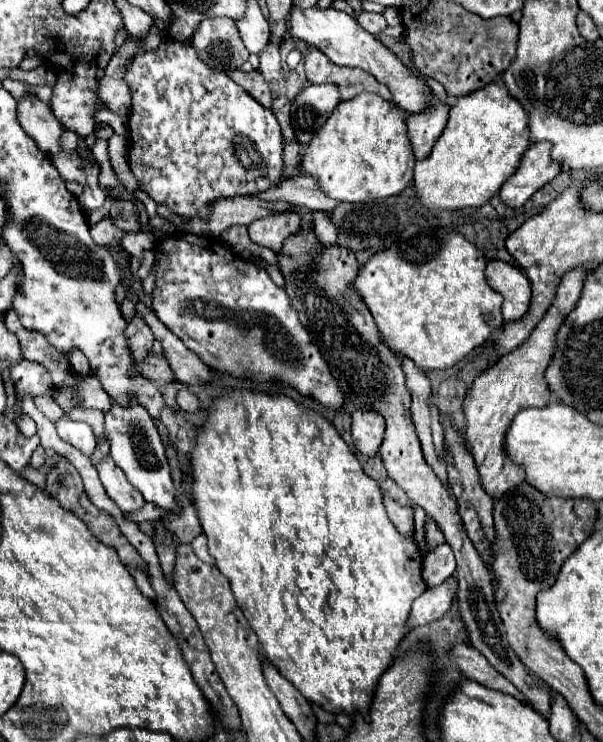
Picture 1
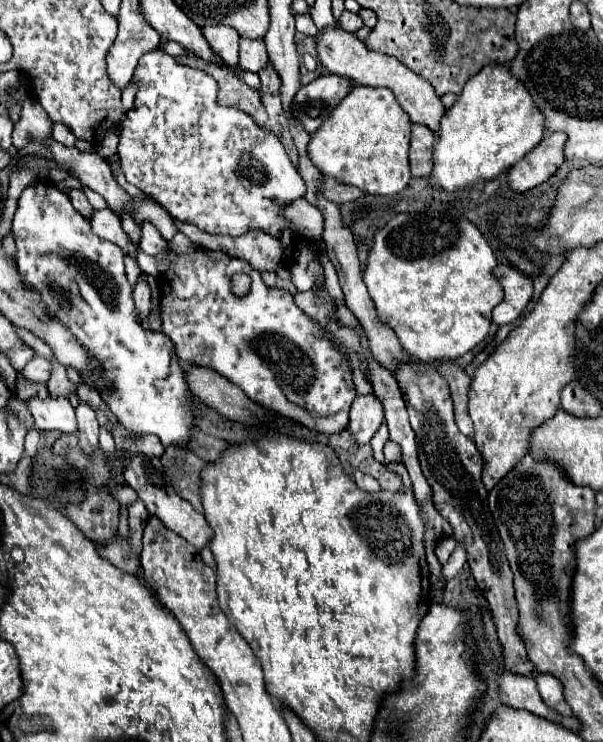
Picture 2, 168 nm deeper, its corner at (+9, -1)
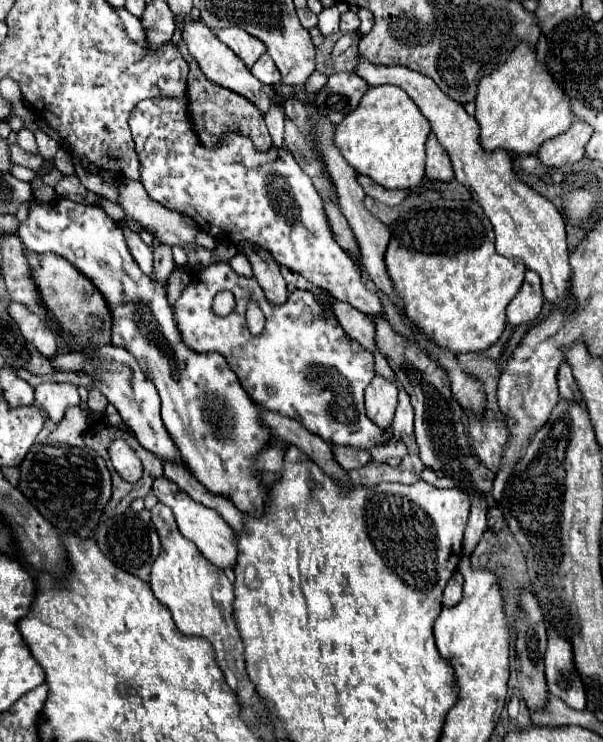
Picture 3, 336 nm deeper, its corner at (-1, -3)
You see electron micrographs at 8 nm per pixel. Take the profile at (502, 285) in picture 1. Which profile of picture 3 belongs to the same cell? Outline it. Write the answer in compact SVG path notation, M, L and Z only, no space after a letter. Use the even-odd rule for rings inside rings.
M528 269L520 293L506 307L508 323L522 325L534 321L542 309L542 303L544 303L544 295L540 289L540 275Z

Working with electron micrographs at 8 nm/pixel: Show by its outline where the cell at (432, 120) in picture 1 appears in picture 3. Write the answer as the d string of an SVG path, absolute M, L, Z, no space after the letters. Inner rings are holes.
M430 133L428 141L426 141L426 177L438 179L438 181L450 181L450 179L454 179L450 157L440 147L440 143L438 143L438 139L436 139L434 133Z

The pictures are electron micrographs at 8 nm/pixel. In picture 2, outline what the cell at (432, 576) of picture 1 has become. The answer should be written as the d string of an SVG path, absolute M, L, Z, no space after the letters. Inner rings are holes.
M454 537L444 538L438 541L435 547L435 554L438 557L438 561L444 565L447 563L454 547L456 546L456 539Z

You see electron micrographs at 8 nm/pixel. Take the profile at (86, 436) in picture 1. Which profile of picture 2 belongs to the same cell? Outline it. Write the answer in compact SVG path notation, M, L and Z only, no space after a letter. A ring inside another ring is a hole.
M32 397L26 401L30 407L30 415L34 417L36 427L48 427L48 429L60 429L62 433L74 433L78 429L74 407L66 397Z

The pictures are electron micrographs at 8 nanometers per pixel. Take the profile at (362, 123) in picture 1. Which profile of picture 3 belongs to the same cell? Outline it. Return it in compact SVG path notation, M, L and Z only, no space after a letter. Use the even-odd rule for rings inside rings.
M396 85L370 87L360 105L334 127L334 143L342 157L358 171L386 189L412 189L424 177L424 143L430 123L416 103Z

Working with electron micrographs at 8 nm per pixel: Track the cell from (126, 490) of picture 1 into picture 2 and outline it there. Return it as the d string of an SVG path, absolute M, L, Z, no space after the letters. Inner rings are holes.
M80 403L76 407L76 419L78 419L78 439L80 439L80 447L88 453L88 451L96 451L98 449L98 419L96 419L96 411L88 405L88 403Z

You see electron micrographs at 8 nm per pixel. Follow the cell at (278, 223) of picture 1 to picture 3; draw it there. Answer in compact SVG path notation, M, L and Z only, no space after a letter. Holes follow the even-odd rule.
M240 241L236 247L238 247L238 253L242 253L250 261L254 277L262 285L266 297L276 305L284 303L288 297L286 281L280 273L280 263L274 259L274 255L250 241Z

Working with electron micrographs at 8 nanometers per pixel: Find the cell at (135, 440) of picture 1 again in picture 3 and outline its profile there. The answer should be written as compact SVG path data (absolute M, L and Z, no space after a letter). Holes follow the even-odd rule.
M158 477L154 481L154 485L152 485L152 491L154 491L154 495L158 497L160 503L164 503L164 505L168 505L172 509L180 533L186 539L190 539L210 563L214 563L216 567L222 567L222 569L224 567L234 567L236 555L238 555L236 545L234 545L234 531L214 509L204 507L202 503L194 501L186 493L180 493L178 487L170 479L166 479L166 477Z

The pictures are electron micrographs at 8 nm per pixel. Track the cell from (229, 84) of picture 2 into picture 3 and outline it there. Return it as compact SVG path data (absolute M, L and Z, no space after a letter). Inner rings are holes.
M180 41L178 43L178 51L180 55L184 57L184 61L190 65L190 73L188 73L188 99L190 99L190 115L192 115L192 121L194 121L194 127L196 127L196 133L200 135L200 141L210 147L210 145L216 145L220 135L224 131L230 131L230 129L240 129L242 135L248 135L256 147L260 149L270 149L272 147L272 137L268 133L268 127L264 123L264 115L260 109L254 107L252 101L248 101L246 97L206 79L206 75L202 73L202 69L198 67L196 59L188 53L186 49L186 43Z

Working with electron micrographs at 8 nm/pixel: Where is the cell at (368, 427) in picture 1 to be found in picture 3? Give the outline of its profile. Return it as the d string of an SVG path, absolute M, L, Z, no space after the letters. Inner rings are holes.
M374 377L366 387L366 415L380 429L388 429L394 419L398 403L398 387L396 383L388 383L388 379Z

